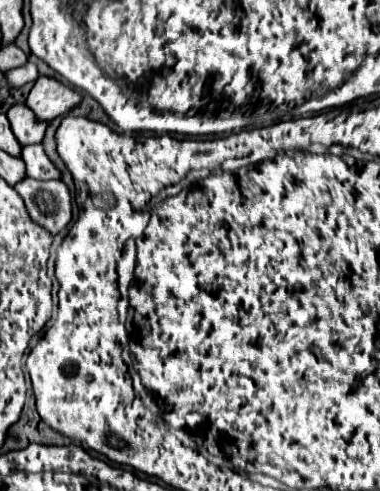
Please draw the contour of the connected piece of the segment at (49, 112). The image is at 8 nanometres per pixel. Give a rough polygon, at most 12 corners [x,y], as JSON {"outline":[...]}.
{"outline":[[40,75],[26,105],[42,121],[68,115],[82,95]]}

